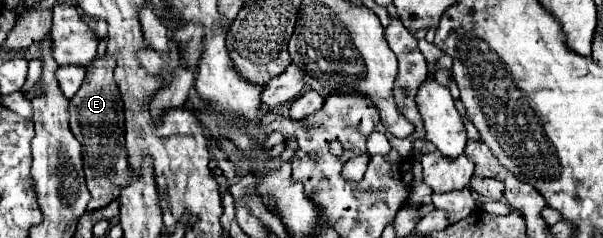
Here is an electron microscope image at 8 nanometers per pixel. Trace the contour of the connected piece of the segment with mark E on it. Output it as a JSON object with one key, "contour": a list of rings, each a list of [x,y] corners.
{"contour":[[[105,54],[103,58],[95,58],[87,66],[87,76],[79,88],[79,92],[69,100],[69,116],[71,116],[71,132],[79,138],[83,150],[83,168],[87,178],[87,188],[91,192],[91,200],[87,210],[105,208],[109,202],[119,198],[123,186],[129,184],[129,164],[125,150],[125,114],[123,100],[113,78],[115,58]]]}

